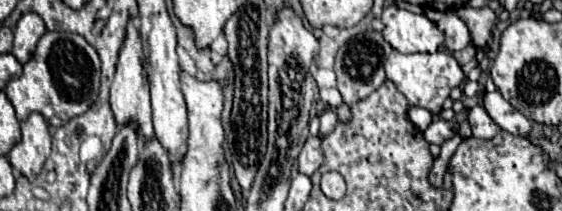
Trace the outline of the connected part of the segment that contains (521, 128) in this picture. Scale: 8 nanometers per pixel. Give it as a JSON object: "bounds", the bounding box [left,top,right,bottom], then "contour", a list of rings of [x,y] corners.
{"bounds":[483,91,531,135],"contour":[[[499,91],[485,93],[483,105],[489,117],[495,121],[495,125],[503,131],[513,135],[529,135],[531,121],[525,115],[521,115],[509,101],[505,101]]]}

